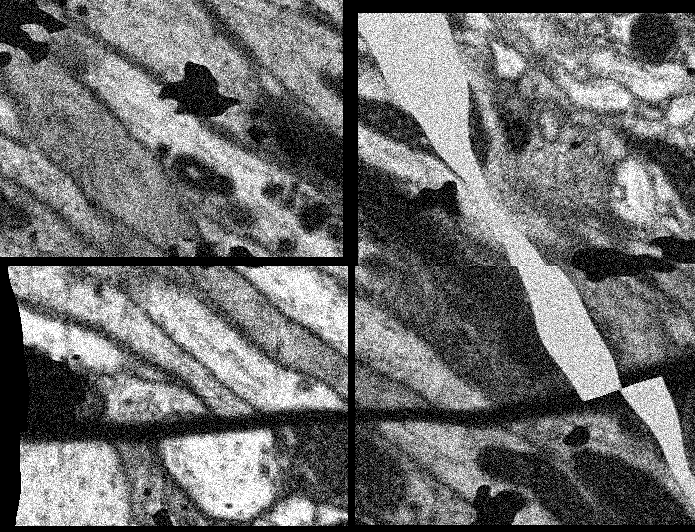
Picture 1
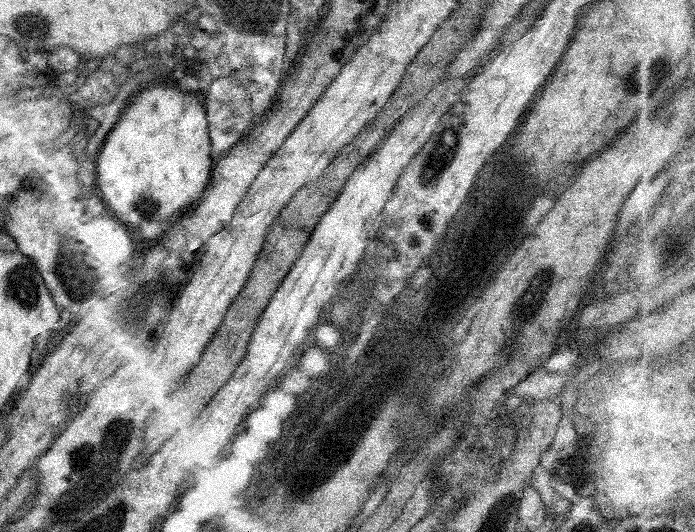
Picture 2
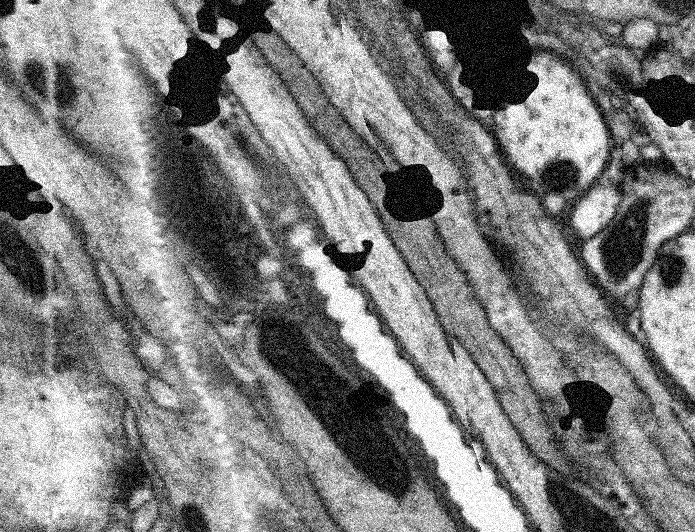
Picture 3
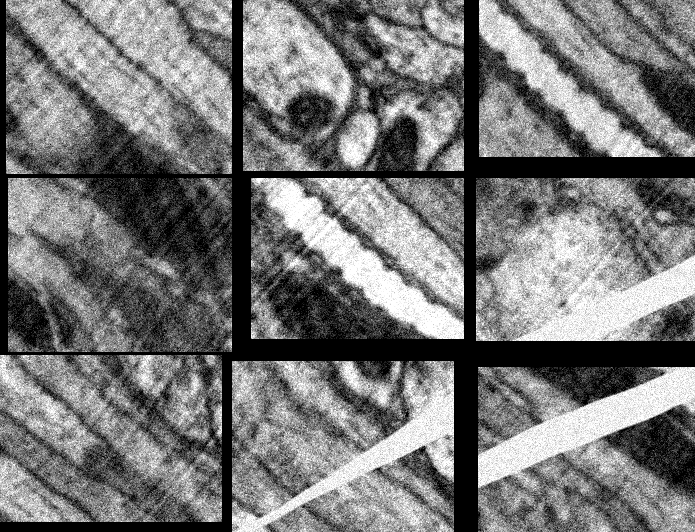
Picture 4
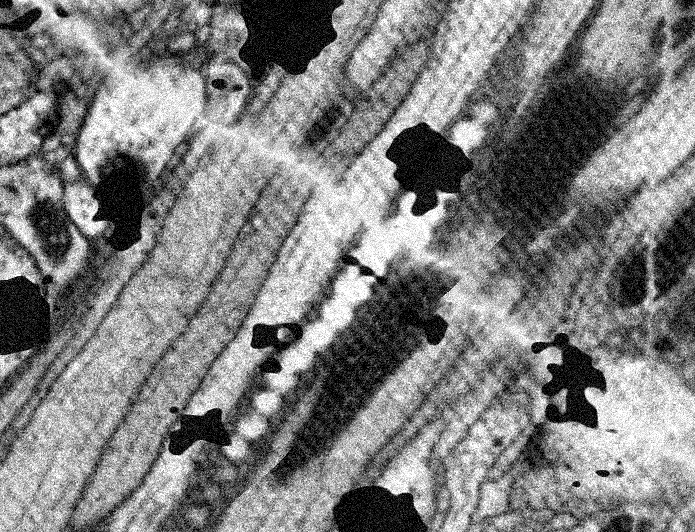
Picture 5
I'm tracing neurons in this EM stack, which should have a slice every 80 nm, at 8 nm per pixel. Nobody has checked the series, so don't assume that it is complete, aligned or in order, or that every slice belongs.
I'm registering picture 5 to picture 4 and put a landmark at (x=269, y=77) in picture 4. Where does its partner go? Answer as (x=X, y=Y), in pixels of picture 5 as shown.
(x=155, y=140)

